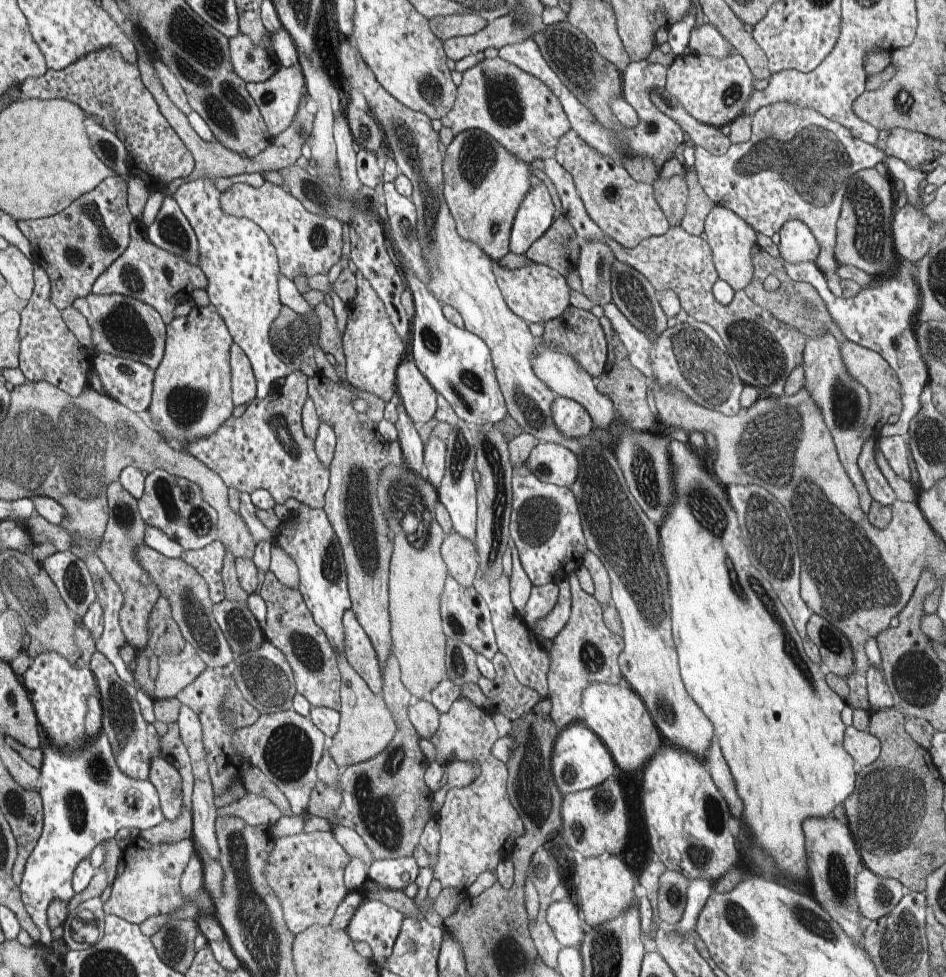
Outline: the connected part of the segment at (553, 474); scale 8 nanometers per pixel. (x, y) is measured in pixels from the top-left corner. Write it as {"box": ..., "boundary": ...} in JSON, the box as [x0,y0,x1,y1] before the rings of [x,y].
{"box":[526,441,580,489],"boundary":[[[540,441],[530,450],[526,469],[542,481],[570,489],[580,475],[577,454],[556,443]]]}

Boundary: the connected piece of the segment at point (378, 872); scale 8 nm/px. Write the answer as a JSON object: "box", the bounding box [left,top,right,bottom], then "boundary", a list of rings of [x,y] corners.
{"box":[367,857,419,891],"boundary":[[[413,857],[377,860],[369,866],[367,874],[380,887],[402,891],[416,881],[419,868]]]}

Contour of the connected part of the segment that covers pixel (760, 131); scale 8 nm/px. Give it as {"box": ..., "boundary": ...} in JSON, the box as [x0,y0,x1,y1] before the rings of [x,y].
{"box":[692,102,884,297],"boundary":[[[792,102],[770,104],[752,116],[751,136],[746,143],[732,145],[722,155],[714,155],[708,149],[695,146],[695,160],[692,166],[698,182],[709,200],[715,205],[737,213],[742,220],[752,225],[757,233],[772,237],[781,231],[790,220],[800,220],[808,224],[814,238],[820,244],[820,254],[815,266],[824,274],[828,289],[834,296],[843,297],[840,276],[837,276],[839,263],[834,258],[837,240],[837,223],[841,214],[842,202],[851,177],[863,169],[873,168],[884,162],[884,152],[876,145],[870,145],[852,136],[848,128],[833,122],[816,112],[814,108],[803,108]]]}

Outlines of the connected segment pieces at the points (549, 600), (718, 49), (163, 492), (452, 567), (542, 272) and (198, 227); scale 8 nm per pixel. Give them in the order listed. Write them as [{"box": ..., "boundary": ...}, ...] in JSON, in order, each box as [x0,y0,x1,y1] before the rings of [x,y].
[{"box":[520,584,560,630],"boundary":[[[558,584],[533,585],[524,611],[520,613],[521,618],[533,630],[538,620],[546,619],[546,616],[553,612],[559,599],[560,586]]]},{"box":[689,22,732,60],"boundary":[[[709,22],[693,29],[689,38],[689,49],[701,55],[717,57],[718,60],[732,55],[730,42]]]},{"box":[136,469,219,551],"boundary":[[[158,469],[146,476],[144,493],[137,500],[136,508],[147,525],[162,530],[168,538],[178,542],[184,551],[205,548],[206,544],[219,539],[217,511],[204,502],[200,488],[190,480],[174,476],[166,470]]]},{"box":[442,531,479,587],"boundary":[[[451,531],[450,537],[442,544],[442,557],[448,574],[460,584],[470,587],[479,573],[477,548],[464,536]]]},{"box":[493,261,570,324],"boundary":[[[494,261],[493,272],[497,276],[497,284],[500,286],[509,308],[528,324],[554,319],[561,316],[570,306],[570,286],[560,272],[548,266],[534,263],[532,266],[522,266],[522,268],[510,270],[502,268]]]},{"box":[174,178,288,399],"boundary":[[[196,178],[196,180],[181,180],[175,185],[174,198],[180,210],[196,234],[200,246],[198,267],[205,273],[209,286],[206,288],[210,304],[221,314],[222,320],[233,336],[233,343],[245,350],[246,356],[252,362],[253,373],[256,374],[257,399],[265,399],[272,390],[272,384],[278,378],[288,374],[284,362],[276,356],[270,342],[270,326],[280,314],[282,304],[278,294],[278,276],[281,274],[280,258],[277,257],[276,246],[272,246],[270,238],[264,230],[252,220],[243,217],[228,216],[220,208],[220,190],[214,186],[212,178]]]}]

